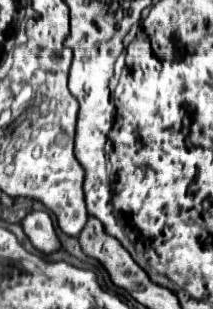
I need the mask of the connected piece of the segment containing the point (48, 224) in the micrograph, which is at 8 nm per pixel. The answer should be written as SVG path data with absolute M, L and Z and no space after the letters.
M32 210L24 220L22 228L30 242L44 254L50 254L60 248L58 235L54 227L53 220L48 211Z

